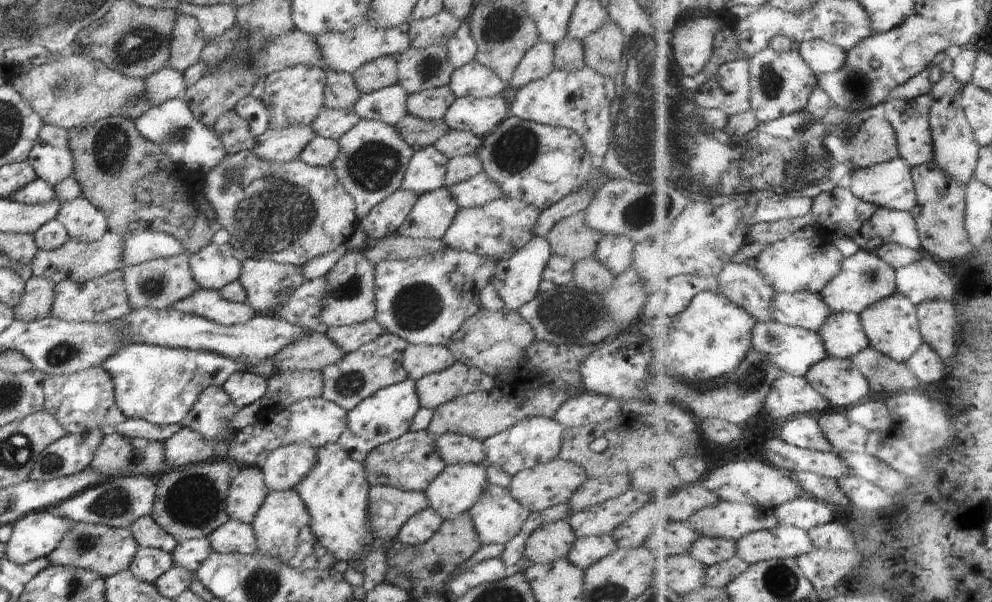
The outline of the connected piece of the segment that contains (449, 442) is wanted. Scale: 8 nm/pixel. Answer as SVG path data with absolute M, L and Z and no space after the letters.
M446 433L436 438L436 448L447 465L485 463L483 441L468 435Z

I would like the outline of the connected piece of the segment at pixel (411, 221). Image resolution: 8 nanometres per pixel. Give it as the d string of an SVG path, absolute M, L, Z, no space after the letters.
M446 187L421 194L396 234L413 239L441 239L458 209L458 203Z

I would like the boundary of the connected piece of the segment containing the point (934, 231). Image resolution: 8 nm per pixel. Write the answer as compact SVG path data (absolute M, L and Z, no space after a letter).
M936 160L911 170L914 186L916 186L916 198L918 198L918 204L911 212L918 220L918 228L922 232L924 252L928 250L934 256L942 256L942 258L968 256L974 250L974 244L966 228L967 185L951 177Z

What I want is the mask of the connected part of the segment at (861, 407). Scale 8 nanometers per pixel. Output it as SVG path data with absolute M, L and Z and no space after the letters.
M870 400L870 402L862 402L858 406L854 406L848 414L854 422L862 424L864 428L870 428L870 430L890 430L894 420L892 420L892 414L886 406L884 400Z

